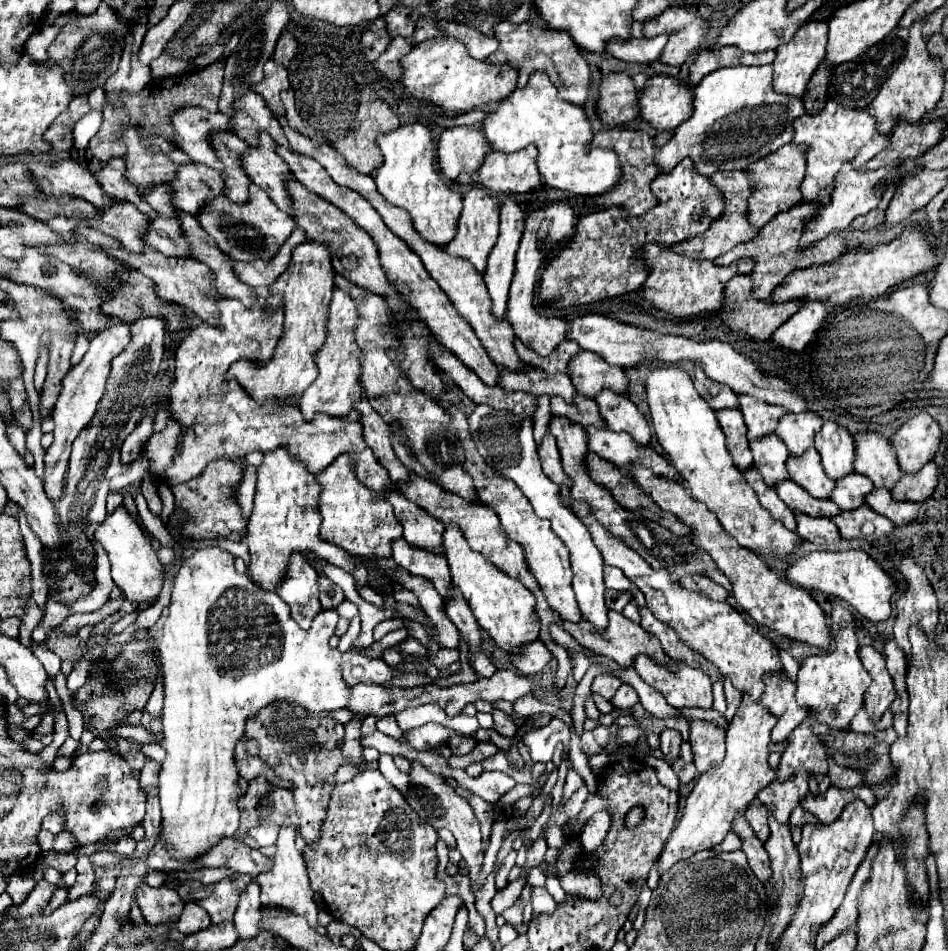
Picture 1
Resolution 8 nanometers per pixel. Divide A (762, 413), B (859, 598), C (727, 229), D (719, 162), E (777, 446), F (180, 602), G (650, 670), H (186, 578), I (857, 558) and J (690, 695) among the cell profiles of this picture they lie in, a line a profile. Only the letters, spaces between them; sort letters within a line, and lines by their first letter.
A
B I
C
D
E
F H
G J

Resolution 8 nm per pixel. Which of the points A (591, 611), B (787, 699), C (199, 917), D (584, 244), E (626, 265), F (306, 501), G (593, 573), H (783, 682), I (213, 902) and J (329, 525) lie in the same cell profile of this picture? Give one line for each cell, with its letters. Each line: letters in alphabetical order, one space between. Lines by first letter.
A G
B H
C
D E
F
I
J

